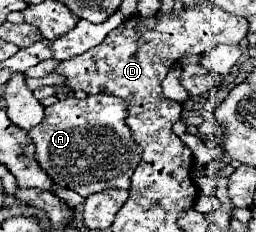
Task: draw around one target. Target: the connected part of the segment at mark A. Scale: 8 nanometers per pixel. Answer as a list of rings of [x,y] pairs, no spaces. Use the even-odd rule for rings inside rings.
[[[98,93],[98,95],[86,95],[84,99],[66,97],[50,107],[44,109],[44,119],[40,125],[36,125],[28,135],[32,137],[36,145],[36,161],[40,167],[48,173],[48,177],[66,189],[72,189],[80,193],[82,197],[88,197],[92,193],[104,191],[104,189],[128,189],[130,177],[140,163],[140,147],[132,139],[132,131],[126,125],[128,109],[126,103],[118,97]]]

